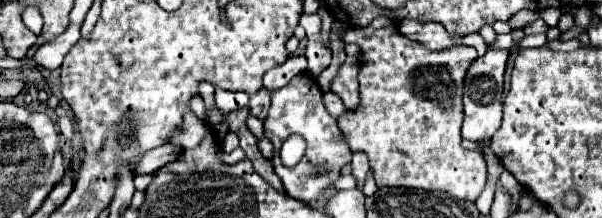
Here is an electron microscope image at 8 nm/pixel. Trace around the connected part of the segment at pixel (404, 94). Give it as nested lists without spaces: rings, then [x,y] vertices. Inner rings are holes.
[[[378,16],[368,26],[350,26],[344,34],[345,44],[358,44],[362,50],[360,68],[360,106],[338,118],[338,126],[350,144],[350,150],[366,152],[378,186],[404,186],[447,192],[455,200],[476,200],[486,184],[486,162],[480,152],[462,148],[462,80],[474,60],[472,46],[452,46],[428,50],[424,44],[398,34],[396,24]]]

